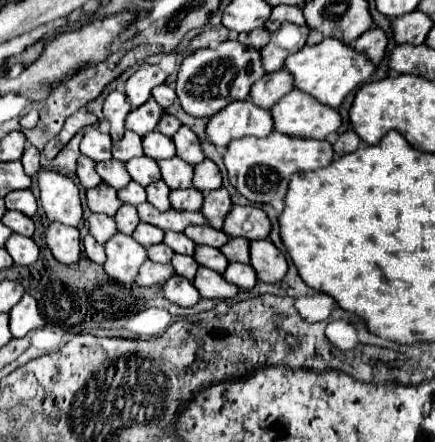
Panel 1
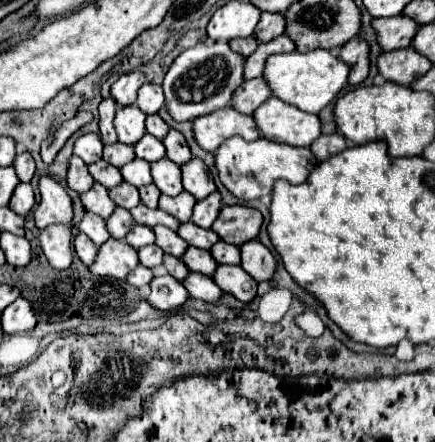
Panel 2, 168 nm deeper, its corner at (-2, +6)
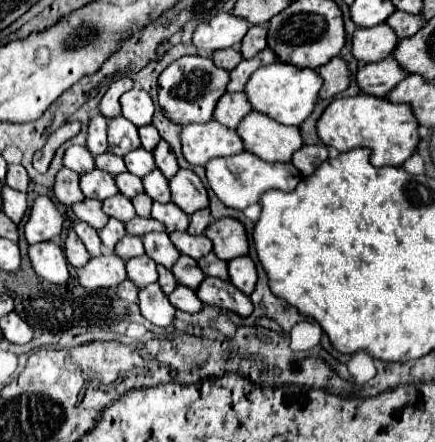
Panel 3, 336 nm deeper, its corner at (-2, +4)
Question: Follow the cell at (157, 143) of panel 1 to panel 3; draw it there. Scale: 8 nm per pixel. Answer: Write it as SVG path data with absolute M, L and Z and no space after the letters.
M139 147L139 149L131 151L131 153L127 153L127 155L123 157L123 161L125 161L127 171L133 173L133 175L137 175L137 177L145 177L147 173L151 173L151 171L155 169L153 153L145 151L143 147Z

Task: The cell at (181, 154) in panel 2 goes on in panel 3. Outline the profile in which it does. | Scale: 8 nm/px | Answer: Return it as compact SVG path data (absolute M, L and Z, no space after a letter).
M161 141L161 143L155 147L153 157L155 157L155 167L157 167L167 179L171 179L171 177L179 171L177 159L175 159L175 155L171 153L171 149L169 149L169 145L167 145L165 141Z

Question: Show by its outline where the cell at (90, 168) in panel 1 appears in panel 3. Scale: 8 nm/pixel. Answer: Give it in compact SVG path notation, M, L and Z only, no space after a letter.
M61 169L55 175L55 185L53 185L53 195L57 197L59 203L63 203L65 207L71 207L73 203L83 201L83 193L79 189L79 175L75 171L69 169Z

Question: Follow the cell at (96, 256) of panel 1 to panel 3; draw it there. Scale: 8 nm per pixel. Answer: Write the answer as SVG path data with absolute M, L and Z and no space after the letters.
M69 229L67 237L65 237L63 255L65 255L67 263L73 265L73 267L83 267L83 265L89 261L89 253L87 253L87 249L83 247L81 239L75 235L73 229Z

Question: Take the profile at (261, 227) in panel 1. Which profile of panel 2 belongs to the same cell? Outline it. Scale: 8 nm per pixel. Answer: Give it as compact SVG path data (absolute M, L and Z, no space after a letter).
M225 205L213 223L213 231L233 245L243 245L245 241L257 239L263 225L263 215L247 205Z

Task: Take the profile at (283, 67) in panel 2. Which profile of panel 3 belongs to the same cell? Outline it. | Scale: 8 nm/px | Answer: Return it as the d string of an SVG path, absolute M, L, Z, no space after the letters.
M281 61L257 69L245 85L245 93L247 93L247 101L251 103L251 109L275 119L277 123L295 125L295 127L301 125L311 115L319 89L321 89L321 77L317 75L317 71L297 69Z

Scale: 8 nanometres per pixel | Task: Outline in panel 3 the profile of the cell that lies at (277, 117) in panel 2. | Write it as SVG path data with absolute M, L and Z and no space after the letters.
M257 111L243 117L237 135L243 139L243 151L267 163L287 163L303 145L299 127L285 127Z

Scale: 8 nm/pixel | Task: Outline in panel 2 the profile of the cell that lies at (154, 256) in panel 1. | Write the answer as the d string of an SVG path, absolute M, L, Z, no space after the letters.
M145 245L143 249L139 249L139 263L145 267L159 267L163 263L163 249L159 249L159 245Z

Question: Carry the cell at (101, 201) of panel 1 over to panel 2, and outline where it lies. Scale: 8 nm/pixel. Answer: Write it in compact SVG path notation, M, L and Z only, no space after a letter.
M95 183L87 193L83 193L83 195L81 195L81 201L83 201L85 211L97 213L97 215L101 215L103 219L107 219L107 217L113 213L113 209L117 207L115 201L111 201L109 191L107 191L103 185L99 185L99 183Z

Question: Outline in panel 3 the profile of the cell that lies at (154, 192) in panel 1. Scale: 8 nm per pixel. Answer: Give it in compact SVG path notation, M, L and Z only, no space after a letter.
M145 193L137 195L135 199L131 199L131 203L133 203L135 213L137 213L139 217L149 217L149 213L151 213L151 203L153 203L153 201L151 201Z

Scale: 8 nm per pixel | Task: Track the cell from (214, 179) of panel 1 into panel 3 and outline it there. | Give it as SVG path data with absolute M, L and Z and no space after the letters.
M179 169L177 175L169 181L169 191L171 201L187 215L193 215L199 209L209 207L207 189L191 169Z

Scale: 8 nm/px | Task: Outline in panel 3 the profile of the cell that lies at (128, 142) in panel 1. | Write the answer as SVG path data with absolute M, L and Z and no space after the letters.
M111 153L97 155L97 157L95 157L95 167L97 167L97 169L103 169L103 171L107 171L107 173L111 173L113 177L125 171L123 159L117 157L117 155L111 155Z

